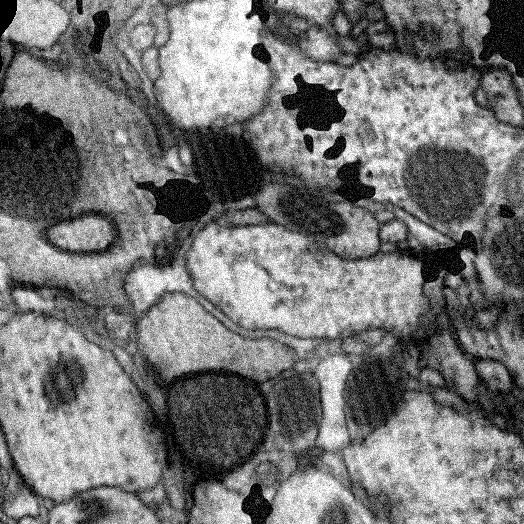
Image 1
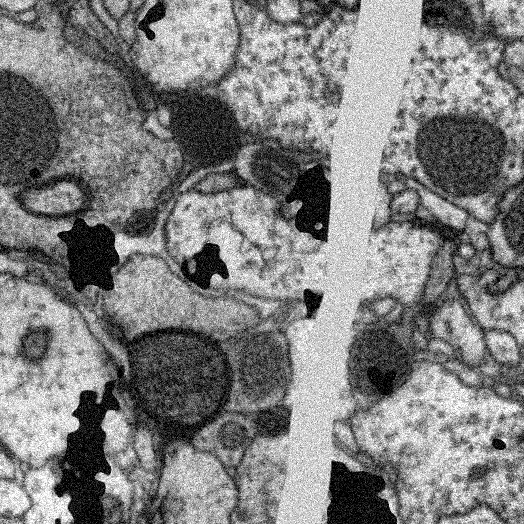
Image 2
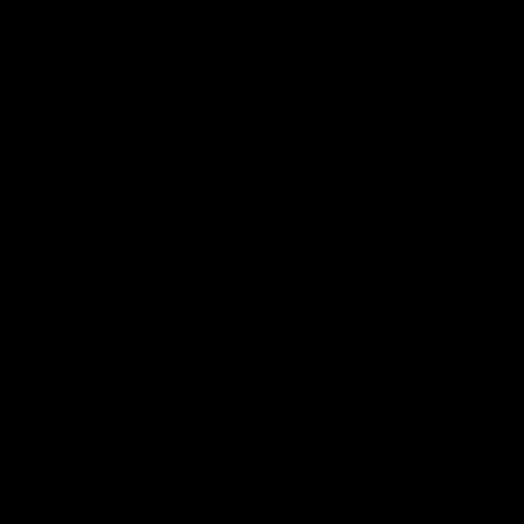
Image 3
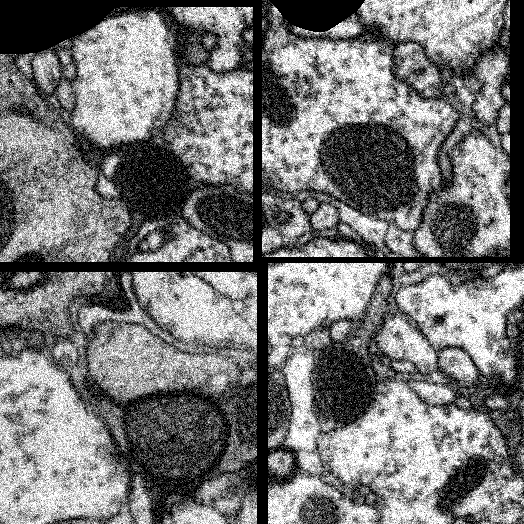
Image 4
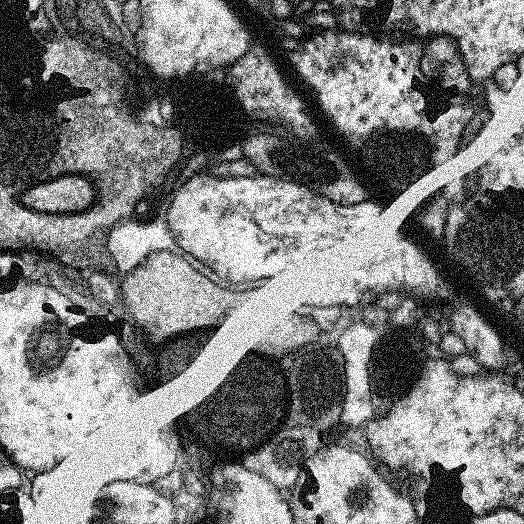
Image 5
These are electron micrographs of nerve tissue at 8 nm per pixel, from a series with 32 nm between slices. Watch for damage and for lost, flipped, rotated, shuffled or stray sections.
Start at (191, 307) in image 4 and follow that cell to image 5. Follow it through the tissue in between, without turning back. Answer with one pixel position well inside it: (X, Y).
(261, 229)

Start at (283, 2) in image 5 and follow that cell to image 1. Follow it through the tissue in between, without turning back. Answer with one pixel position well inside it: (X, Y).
(342, 26)

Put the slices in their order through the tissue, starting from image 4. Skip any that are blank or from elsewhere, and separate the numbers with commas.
4, 2, 1, 5

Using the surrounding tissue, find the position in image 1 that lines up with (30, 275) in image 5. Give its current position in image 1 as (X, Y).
(48, 311)

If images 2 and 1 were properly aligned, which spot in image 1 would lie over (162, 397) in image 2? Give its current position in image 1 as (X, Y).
(199, 437)

